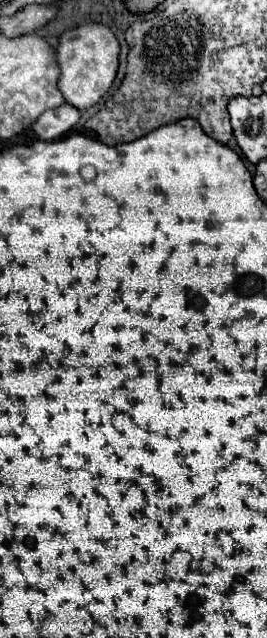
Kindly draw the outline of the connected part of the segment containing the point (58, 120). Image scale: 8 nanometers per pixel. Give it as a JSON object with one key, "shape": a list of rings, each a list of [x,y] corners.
{"shape":[[[61,104],[53,110],[45,110],[33,124],[33,132],[41,140],[57,140],[73,130],[73,126],[79,122],[81,114],[77,108],[69,104]]]}

